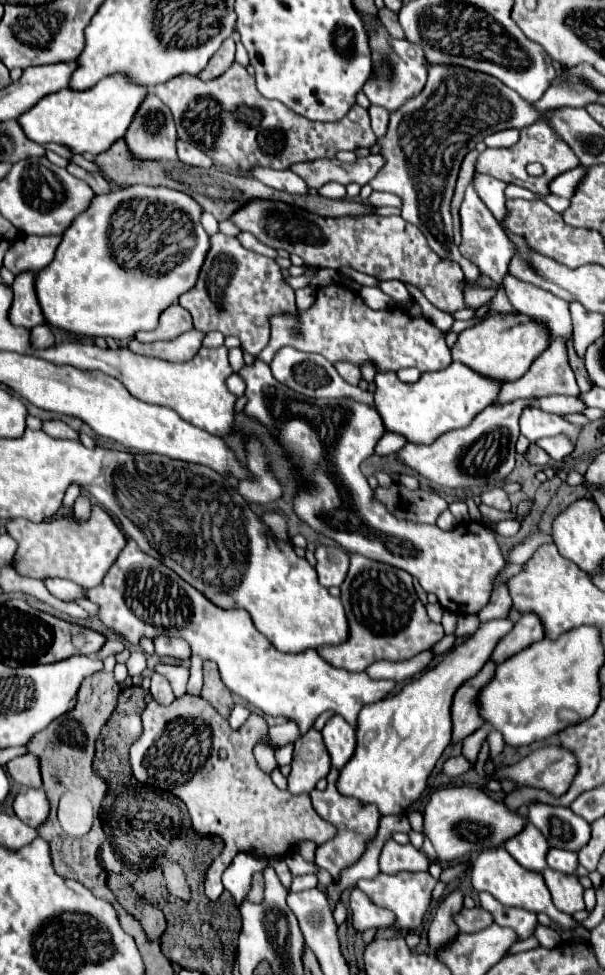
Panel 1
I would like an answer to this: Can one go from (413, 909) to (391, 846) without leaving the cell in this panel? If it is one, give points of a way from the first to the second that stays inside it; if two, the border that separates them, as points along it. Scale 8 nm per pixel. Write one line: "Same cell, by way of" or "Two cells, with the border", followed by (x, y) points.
Two cells, with the border (380, 873), (393, 875), (399, 872), (406, 871), (412, 873), (427, 871)

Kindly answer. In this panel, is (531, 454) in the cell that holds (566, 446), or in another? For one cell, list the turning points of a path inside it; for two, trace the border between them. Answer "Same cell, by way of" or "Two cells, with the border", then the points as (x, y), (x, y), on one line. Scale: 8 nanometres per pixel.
Two cells, with the border (537, 443), (537, 446), (540, 446), (541, 448), (543, 448), (543, 450), (545, 450), (545, 452), (547, 452), (547, 454), (549, 454), (552, 463)

